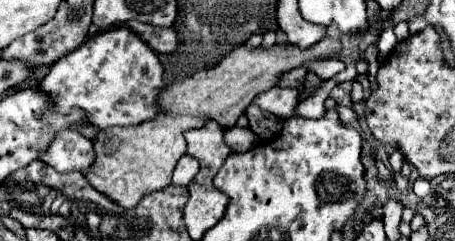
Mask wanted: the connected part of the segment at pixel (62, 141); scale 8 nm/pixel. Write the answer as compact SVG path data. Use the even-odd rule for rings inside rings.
M65 130L55 136L49 150L41 156L45 164L53 166L57 172L81 172L87 174L89 166L93 164L93 144L81 144L81 134Z

